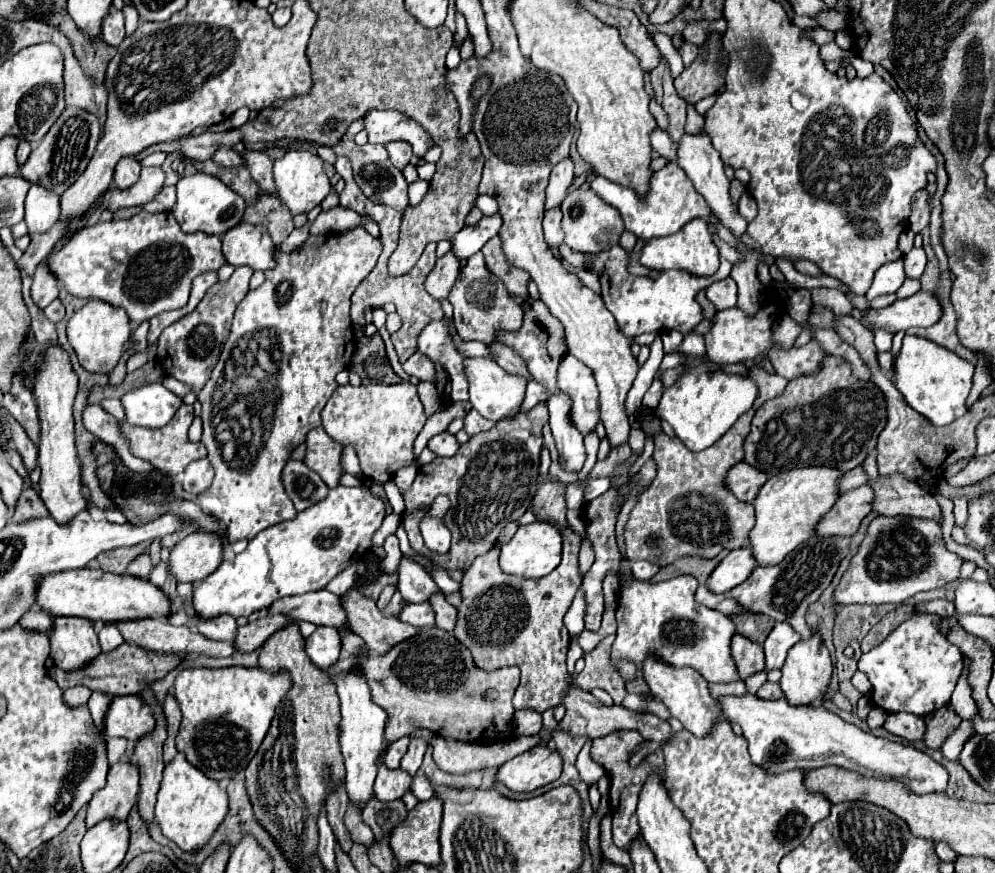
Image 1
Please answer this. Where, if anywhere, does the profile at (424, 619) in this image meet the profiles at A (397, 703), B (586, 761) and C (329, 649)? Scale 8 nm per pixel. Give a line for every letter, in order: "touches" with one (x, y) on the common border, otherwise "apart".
A: touches (426, 626)
B: apart
C: apart

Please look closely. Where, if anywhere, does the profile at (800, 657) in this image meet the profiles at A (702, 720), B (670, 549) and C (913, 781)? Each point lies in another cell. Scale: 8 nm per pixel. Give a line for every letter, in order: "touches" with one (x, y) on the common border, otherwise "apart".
A: apart
B: apart
C: touches (799, 705)

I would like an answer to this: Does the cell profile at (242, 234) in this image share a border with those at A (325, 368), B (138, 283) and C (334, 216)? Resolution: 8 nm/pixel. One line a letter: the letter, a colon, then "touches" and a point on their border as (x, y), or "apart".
A: touches (273, 259)
B: touches (222, 251)
C: apart

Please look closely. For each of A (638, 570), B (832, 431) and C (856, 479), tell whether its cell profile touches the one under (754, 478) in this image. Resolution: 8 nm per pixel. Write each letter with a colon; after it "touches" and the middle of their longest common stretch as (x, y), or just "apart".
A: apart
B: touches (755, 468)
C: apart

